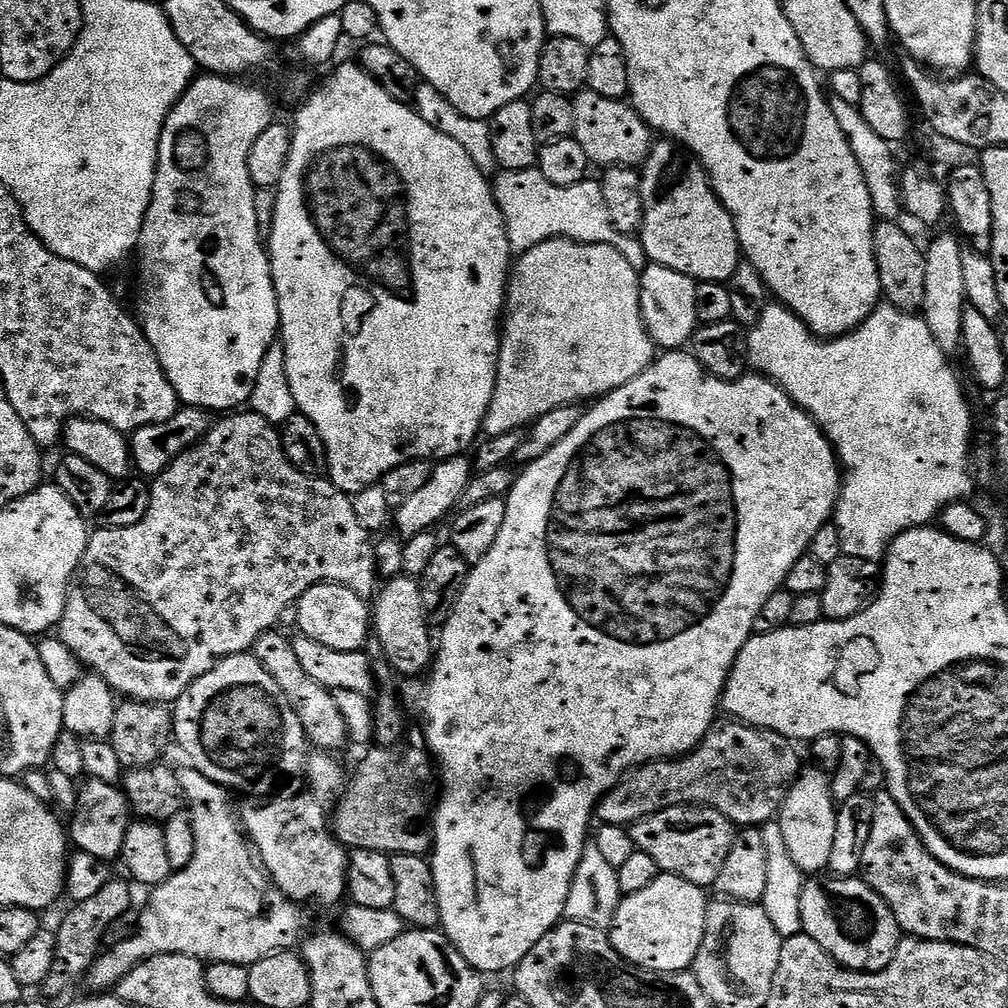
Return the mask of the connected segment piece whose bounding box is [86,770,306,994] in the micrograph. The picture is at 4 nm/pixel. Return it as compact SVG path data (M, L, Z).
M181 771L179 778L187 811L191 812L194 822L194 859L190 866L180 872L173 872L169 880L151 889L149 896L152 897L140 912L140 926L135 935L126 942L111 945L107 951L97 956L86 977L86 984L92 987L90 989L93 993L104 994L115 989L112 988L115 984L120 984L123 980L125 983L136 967L151 956L186 954L190 958L213 964L230 962L251 966L275 952L295 949L305 939L305 909L286 894L282 894L282 890L268 879L268 873L254 855L254 849L242 827L241 817L238 812L236 816L235 810L232 809L233 797L229 789L215 784L200 772L187 771Z

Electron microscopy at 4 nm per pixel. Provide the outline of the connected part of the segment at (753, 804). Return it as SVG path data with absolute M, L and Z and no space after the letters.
M739 722L727 723L717 723L704 737L704 741L687 756L678 756L671 760L654 760L651 764L641 764L640 767L625 774L600 799L596 807L599 823L631 826L662 810L685 806L713 808L737 826L763 826L775 821L784 807L790 790L796 785L796 779L802 774L800 752L796 749L799 747L787 736L774 730L755 728Z

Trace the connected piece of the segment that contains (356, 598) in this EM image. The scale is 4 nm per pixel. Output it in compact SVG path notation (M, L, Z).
M341 584L314 585L310 590L306 590L306 594L300 596L294 611L298 614L299 631L314 642L322 642L322 646L330 646L330 650L359 652L367 645L374 628L374 612L369 601Z

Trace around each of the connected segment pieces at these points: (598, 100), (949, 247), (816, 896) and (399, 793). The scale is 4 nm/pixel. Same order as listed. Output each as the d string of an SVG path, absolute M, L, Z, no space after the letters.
M591 90L575 93L574 106L574 139L586 150L593 165L601 164L601 169L634 168L648 160L652 152L653 129L649 128L641 116L636 113L627 99L615 100L602 98L602 94Z
M936 236L932 245L927 245L924 261L926 262L926 302L922 309L924 321L930 326L930 334L942 346L950 358L959 357L964 343L964 311L968 309L966 294L965 249L960 248L962 240L956 236Z
M812 878L804 885L804 894L800 903L800 913L804 923L803 935L814 938L826 954L836 959L837 964L851 968L854 972L881 972L896 958L896 949L900 946L902 933L894 914L887 902L860 878L828 878L825 884Z
M372 746L367 749L364 761L356 768L356 773L351 773L344 789L343 797L336 805L334 815L330 820L330 827L336 833L336 839L349 850L361 848L362 850L374 850L375 852L386 852L389 857L401 856L402 854L414 854L415 856L427 857L432 850L432 829L430 821L434 815L434 809L438 803L438 768L434 763L433 757L429 755L423 747L408 748L403 752L400 746Z

